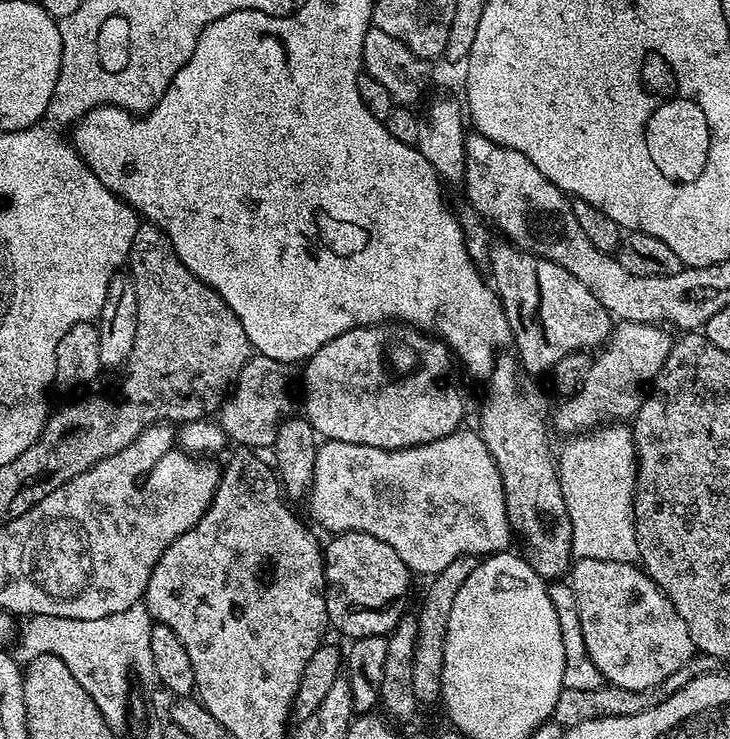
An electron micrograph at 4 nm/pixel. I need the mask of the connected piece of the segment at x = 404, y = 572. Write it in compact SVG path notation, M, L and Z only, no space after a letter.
M341 532L331 539L323 549L329 625L347 638L387 637L409 611L412 569L398 558L394 546L386 546L386 542L374 538L374 534Z

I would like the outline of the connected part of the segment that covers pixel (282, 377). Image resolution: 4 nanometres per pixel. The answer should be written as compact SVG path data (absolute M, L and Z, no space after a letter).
M253 354L246 366L242 366L230 395L218 409L218 425L229 441L245 444L248 450L271 449L275 445L276 431L288 408L288 383L292 380L292 372L288 368L291 367L285 361L259 354Z

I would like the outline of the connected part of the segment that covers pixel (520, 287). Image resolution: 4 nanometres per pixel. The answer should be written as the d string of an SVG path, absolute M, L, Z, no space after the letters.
M511 242L503 243L493 243L489 250L489 265L492 270L490 280L500 301L504 303L504 313L512 328L512 340L516 344L515 355L518 357L519 367L523 371L525 368L528 372L547 373L558 361L566 358L566 354L599 349L614 327L613 317L602 306L602 302L598 302L598 298L594 298L594 294L590 294L590 290L586 290L586 286L582 286L582 282L578 282L578 278L574 278L570 270L558 266L552 260L536 256L533 252L524 252Z

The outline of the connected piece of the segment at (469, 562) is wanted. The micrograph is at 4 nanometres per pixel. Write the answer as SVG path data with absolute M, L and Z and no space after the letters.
M459 556L446 566L446 570L435 573L424 592L424 601L420 604L420 612L416 618L416 645L414 646L414 694L417 705L432 704L441 699L442 662L444 661L444 647L446 646L446 630L450 622L450 609L454 607L454 598L458 590L462 590L462 582L474 574L478 563L475 556Z

